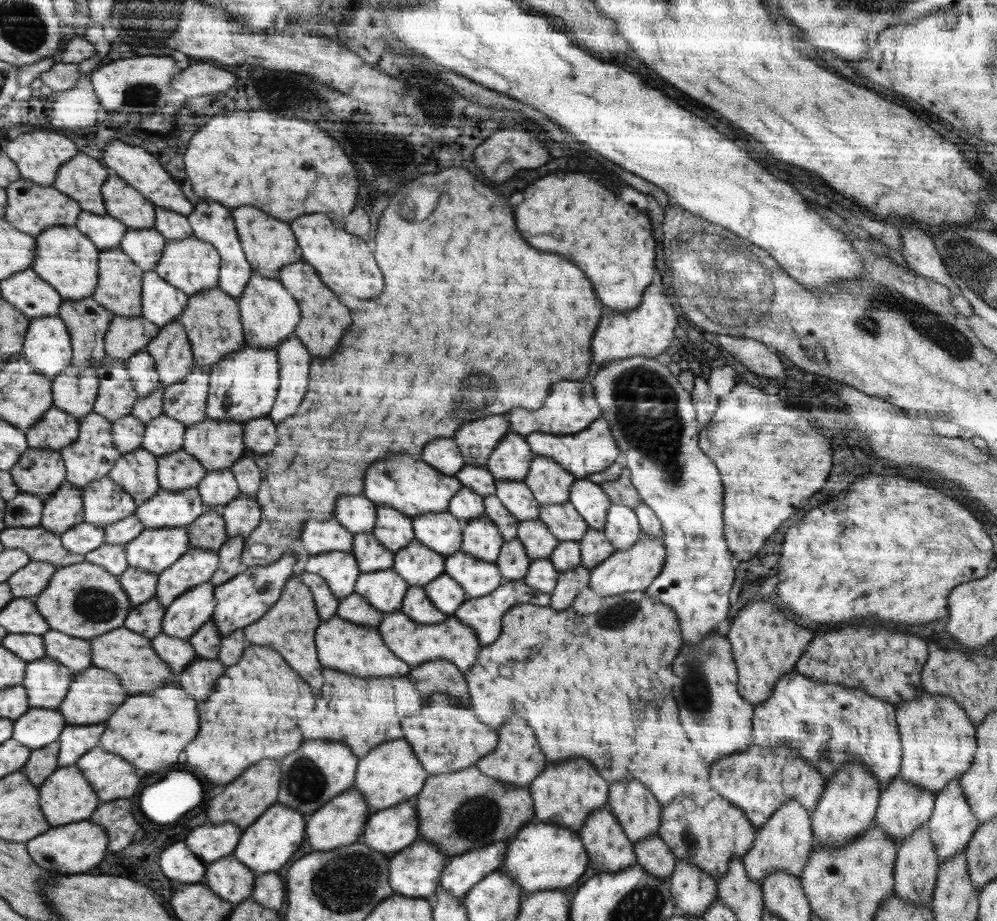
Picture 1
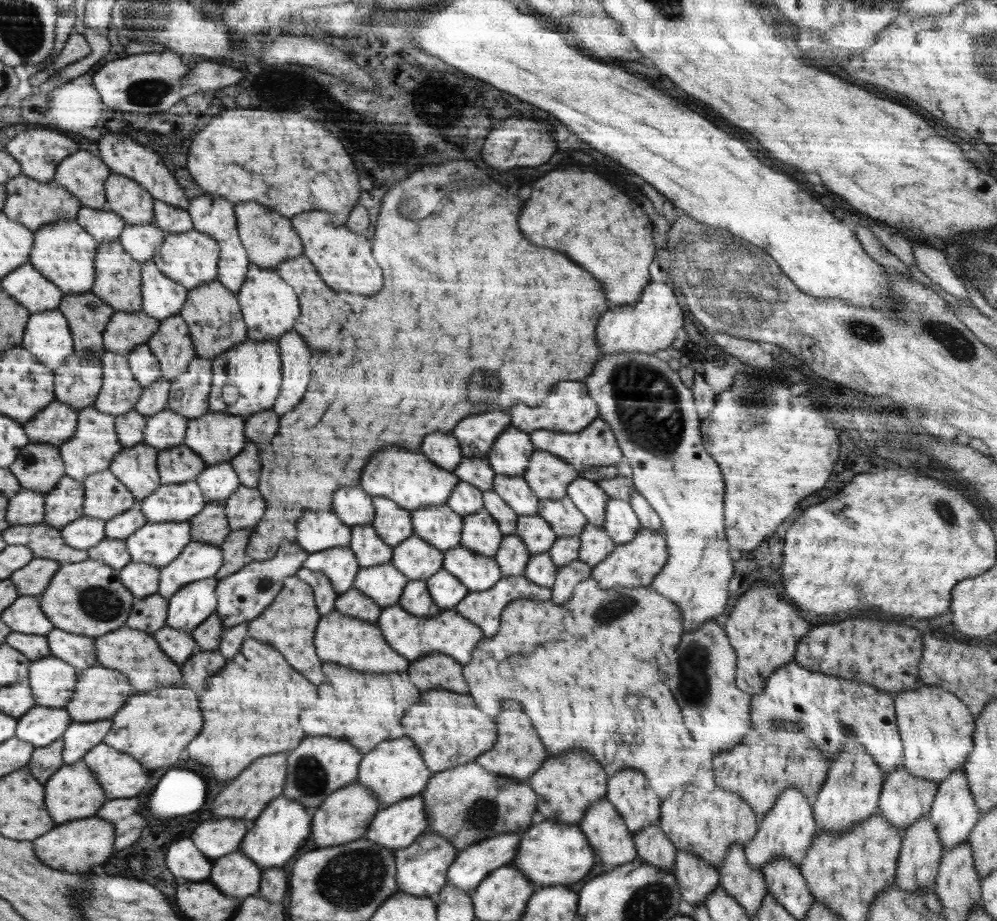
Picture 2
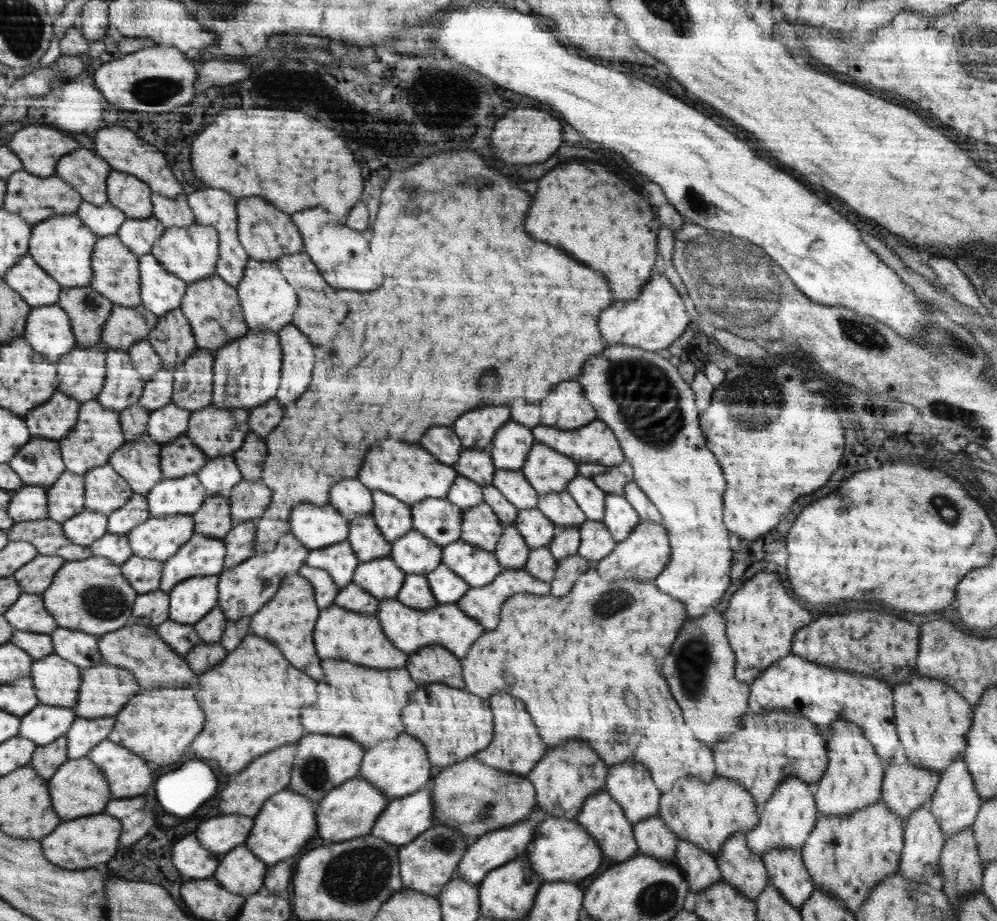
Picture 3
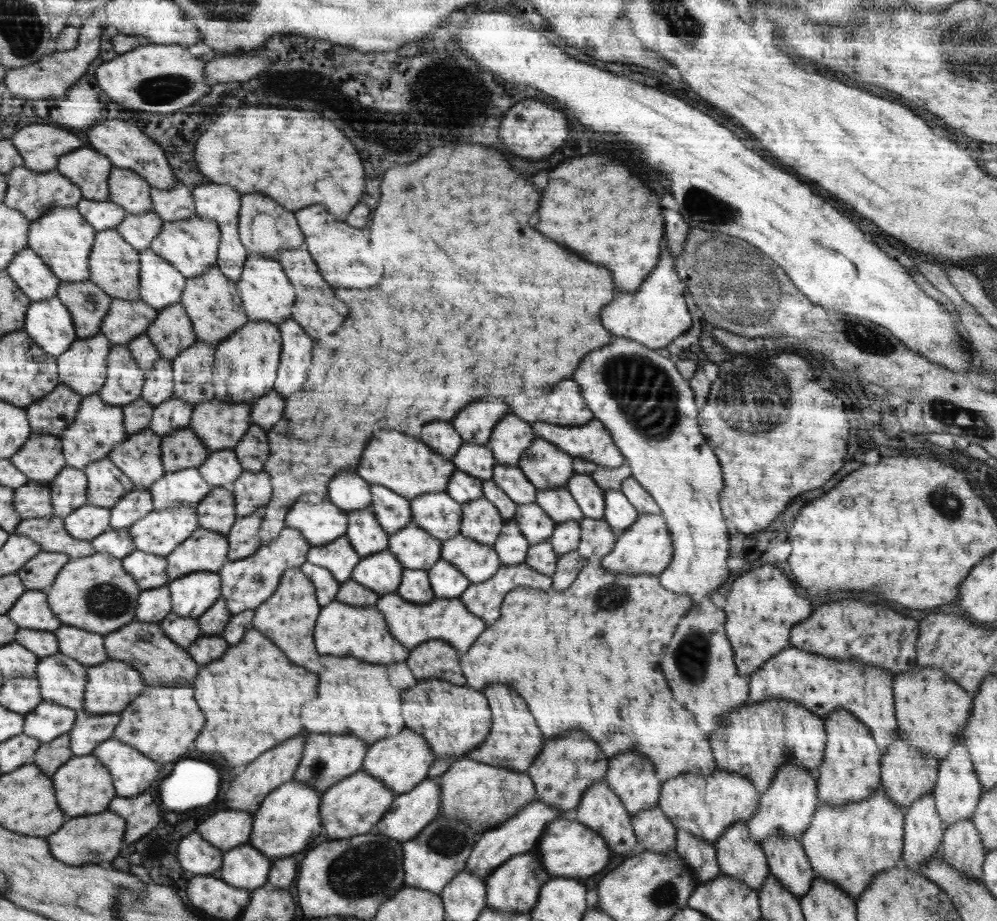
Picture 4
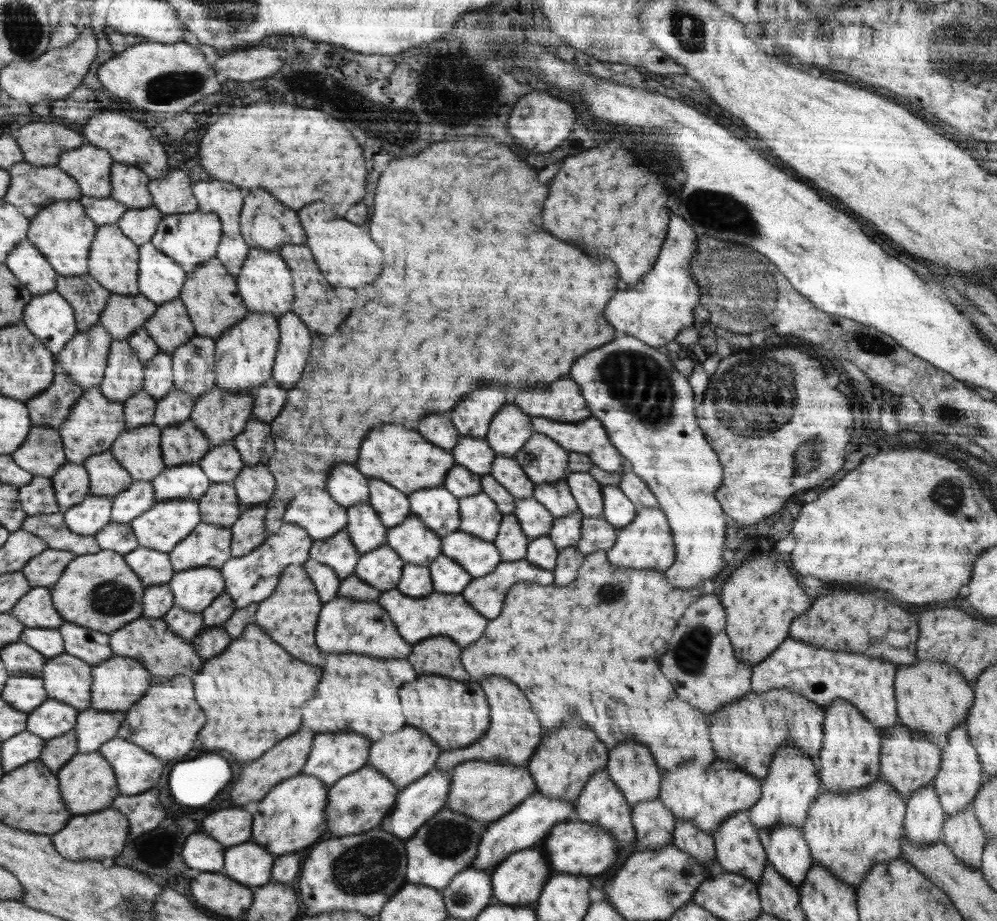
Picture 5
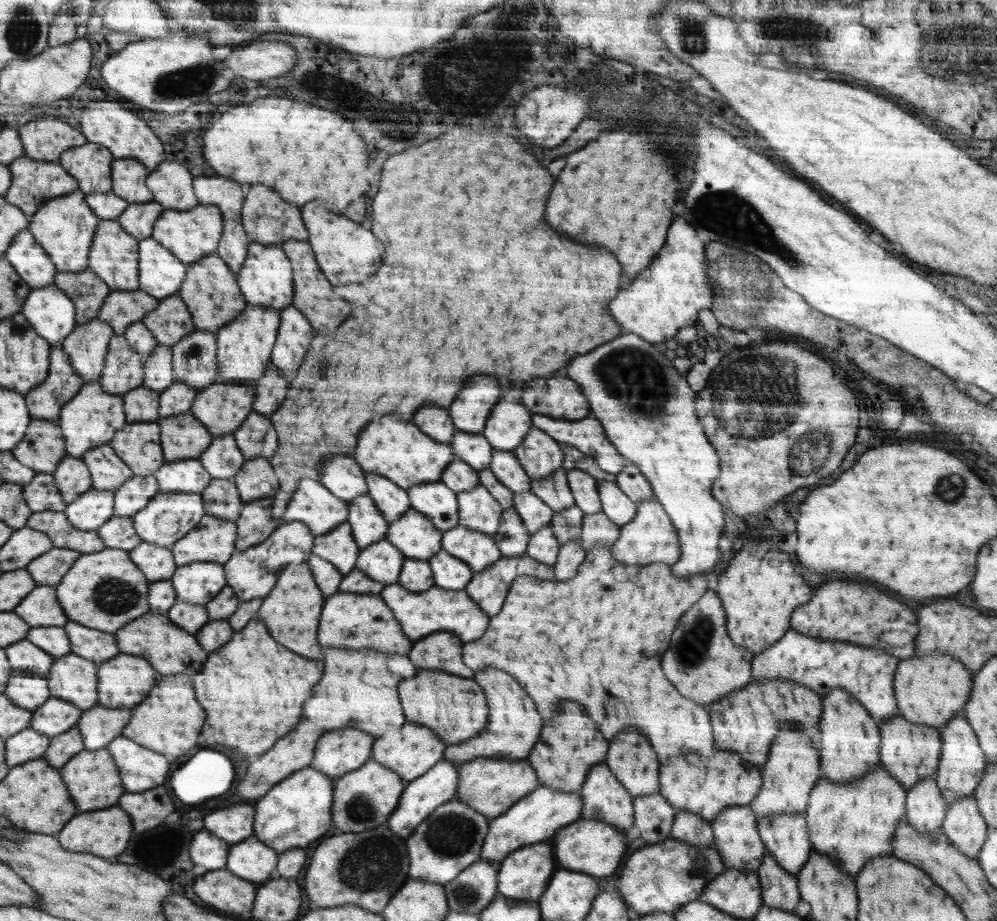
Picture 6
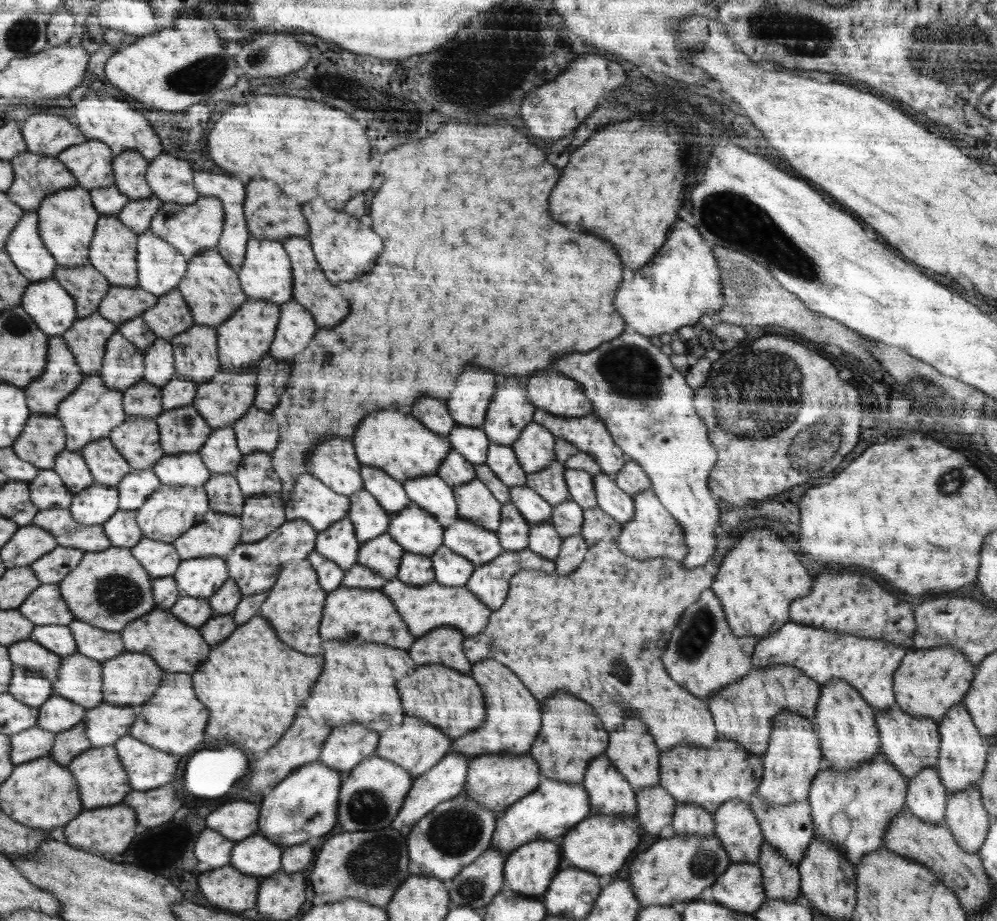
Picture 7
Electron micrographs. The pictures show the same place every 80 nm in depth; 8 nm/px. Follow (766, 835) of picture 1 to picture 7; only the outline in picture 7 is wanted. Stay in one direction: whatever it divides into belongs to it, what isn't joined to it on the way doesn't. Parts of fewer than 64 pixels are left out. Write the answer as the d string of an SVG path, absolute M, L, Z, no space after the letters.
M780 712L771 721L772 734L768 748L760 758L763 762L763 775L756 792L769 805L785 805L808 799L813 778L824 766L816 727L807 718L791 712Z

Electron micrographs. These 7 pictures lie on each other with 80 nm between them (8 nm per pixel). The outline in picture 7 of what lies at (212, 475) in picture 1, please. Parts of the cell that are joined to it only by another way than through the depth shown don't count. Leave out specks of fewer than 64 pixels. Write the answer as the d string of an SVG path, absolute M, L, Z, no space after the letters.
M231 426L215 428L199 452L209 470L218 474L234 474L242 464L243 453Z

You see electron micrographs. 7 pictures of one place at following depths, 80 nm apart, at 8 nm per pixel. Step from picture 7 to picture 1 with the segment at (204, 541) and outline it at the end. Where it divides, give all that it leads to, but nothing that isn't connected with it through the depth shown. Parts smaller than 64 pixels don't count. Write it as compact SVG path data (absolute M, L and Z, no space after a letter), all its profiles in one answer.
M188 549L184 558L172 570L158 575L154 598L167 607L188 589L202 585L218 570L219 553L209 550Z

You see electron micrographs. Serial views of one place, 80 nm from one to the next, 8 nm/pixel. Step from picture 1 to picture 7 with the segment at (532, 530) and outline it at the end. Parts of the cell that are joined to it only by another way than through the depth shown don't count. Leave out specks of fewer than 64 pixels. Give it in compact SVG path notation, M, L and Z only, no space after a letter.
M524 486L509 487L509 502L518 507L530 526L548 522L552 514L552 505L546 502L535 490Z

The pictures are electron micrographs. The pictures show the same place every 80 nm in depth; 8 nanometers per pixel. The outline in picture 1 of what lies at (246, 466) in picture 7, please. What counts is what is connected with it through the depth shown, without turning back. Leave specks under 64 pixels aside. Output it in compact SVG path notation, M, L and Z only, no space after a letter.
M239 493L238 498L221 508L229 538L249 538L262 520L262 510L254 495Z

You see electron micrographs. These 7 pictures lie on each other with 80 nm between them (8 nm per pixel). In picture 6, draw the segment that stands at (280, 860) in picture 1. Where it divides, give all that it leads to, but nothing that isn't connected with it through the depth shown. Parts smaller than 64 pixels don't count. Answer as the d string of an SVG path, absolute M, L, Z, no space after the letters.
M314 767L292 773L254 803L254 836L280 852L306 847L308 842L320 838L332 826L333 792L334 780Z

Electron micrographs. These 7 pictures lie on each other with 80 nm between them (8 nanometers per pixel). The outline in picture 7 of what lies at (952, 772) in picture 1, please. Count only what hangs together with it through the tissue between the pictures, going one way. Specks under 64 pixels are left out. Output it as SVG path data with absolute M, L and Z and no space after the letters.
M944 643L927 649L911 647L893 675L893 692L897 707L906 714L934 719L939 723L952 706L963 704L972 686L975 672L976 668L964 653L952 645Z

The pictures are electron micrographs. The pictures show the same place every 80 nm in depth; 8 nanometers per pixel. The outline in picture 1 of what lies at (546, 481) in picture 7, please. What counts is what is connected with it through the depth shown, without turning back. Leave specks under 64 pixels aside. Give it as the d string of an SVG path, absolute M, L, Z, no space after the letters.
M570 500L564 502L564 504L545 504L544 506L540 506L539 519L548 525L550 532L559 541L579 541L590 527L588 522L583 518L583 515L575 509Z

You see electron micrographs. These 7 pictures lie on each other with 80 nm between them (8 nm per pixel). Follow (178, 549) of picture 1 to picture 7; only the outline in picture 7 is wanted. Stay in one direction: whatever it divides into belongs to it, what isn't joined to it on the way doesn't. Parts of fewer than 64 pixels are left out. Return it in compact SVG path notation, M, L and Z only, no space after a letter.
M161 484L136 511L136 520L144 537L171 543L202 520L202 516L209 511L209 504L203 486Z

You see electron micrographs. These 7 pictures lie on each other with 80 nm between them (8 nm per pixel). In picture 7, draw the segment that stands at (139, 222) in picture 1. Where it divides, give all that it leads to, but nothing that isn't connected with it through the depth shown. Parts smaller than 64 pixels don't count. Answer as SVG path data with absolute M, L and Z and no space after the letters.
M129 150L116 155L114 162L115 185L129 200L144 200L154 195L147 182L150 162L138 151Z

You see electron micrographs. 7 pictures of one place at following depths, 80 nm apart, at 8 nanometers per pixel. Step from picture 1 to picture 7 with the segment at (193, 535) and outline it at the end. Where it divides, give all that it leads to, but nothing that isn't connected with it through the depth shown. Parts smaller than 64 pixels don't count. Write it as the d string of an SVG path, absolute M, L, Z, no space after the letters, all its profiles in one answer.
M234 474L211 475L203 486L208 498L209 510L239 516L245 503L238 481Z

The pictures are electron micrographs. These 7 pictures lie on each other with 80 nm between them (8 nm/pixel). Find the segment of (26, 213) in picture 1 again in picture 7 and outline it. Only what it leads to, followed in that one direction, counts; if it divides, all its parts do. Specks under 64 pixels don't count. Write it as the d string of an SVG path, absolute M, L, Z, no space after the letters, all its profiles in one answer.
M28 150L20 152L9 160L14 167L15 180L11 188L5 192L12 203L22 207L24 212L38 211L44 198L78 185L78 179L67 169L67 166L56 157L39 155Z

